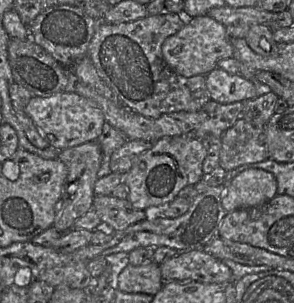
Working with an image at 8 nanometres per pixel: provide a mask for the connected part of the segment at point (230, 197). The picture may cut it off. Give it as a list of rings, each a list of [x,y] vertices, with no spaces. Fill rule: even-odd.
[[[246,169],[226,186],[222,206],[227,213],[262,205],[277,195],[275,176],[263,169]]]

